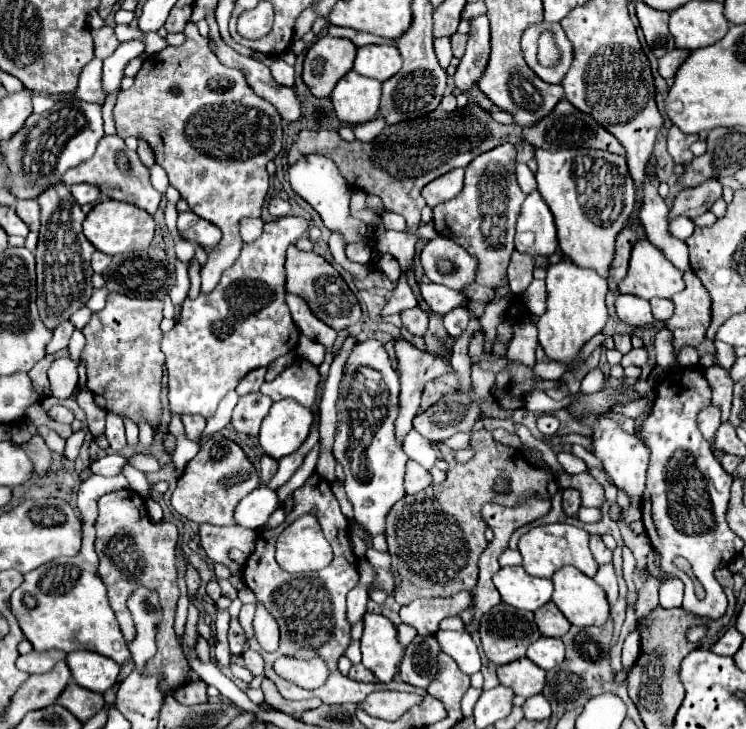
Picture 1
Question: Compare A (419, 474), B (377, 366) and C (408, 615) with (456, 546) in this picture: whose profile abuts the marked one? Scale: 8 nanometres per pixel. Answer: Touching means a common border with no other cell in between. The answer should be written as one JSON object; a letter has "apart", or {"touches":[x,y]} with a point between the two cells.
{"A":{"touches":[419,491]},"B":{"touches":[390,510]},"C":{"touches":[437,597]}}

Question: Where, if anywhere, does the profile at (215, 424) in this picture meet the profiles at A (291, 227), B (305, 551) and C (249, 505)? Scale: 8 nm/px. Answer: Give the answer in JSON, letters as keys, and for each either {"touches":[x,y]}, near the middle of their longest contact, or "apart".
{"A":{"touches":[219,402]},"B":"apart","C":"apart"}

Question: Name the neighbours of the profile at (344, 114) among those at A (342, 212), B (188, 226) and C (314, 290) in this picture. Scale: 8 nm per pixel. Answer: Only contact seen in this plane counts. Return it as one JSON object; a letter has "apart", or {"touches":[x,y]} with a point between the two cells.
{"A":"apart","B":"apart","C":"apart"}

